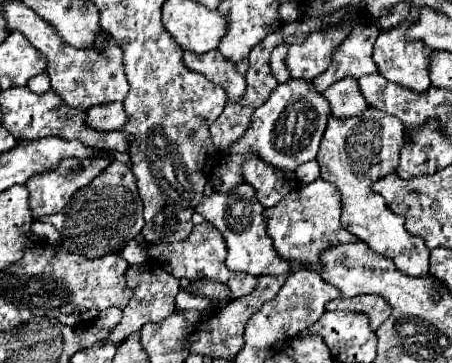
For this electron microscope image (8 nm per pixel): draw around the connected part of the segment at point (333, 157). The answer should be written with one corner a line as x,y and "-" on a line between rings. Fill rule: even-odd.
368,107
358,121
330,117
316,161
320,165
320,177
336,185
342,193
342,223
344,229
366,241
376,253
392,259
396,267
414,277
428,275
430,251
420,237
412,237
404,229
404,217
392,213
386,207
384,197
372,189
372,183
394,173
400,161
400,149
404,145
404,125
398,117
392,117
380,109

